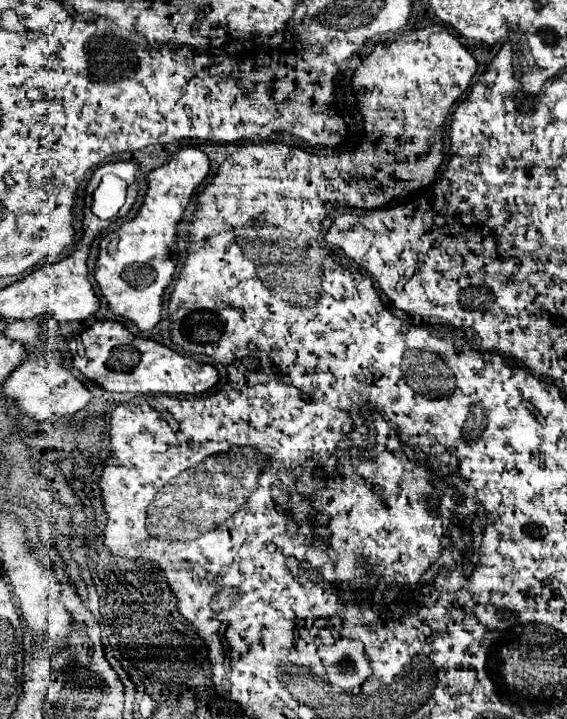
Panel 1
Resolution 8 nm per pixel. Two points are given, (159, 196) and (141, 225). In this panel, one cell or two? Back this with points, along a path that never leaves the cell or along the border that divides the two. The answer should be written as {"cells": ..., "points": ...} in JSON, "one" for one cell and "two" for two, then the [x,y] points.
{"cells":"one","points":[[148,224]]}

